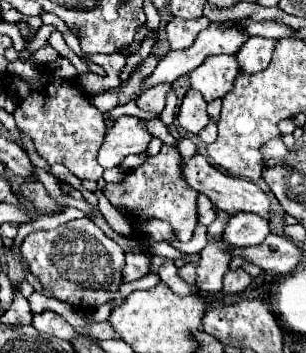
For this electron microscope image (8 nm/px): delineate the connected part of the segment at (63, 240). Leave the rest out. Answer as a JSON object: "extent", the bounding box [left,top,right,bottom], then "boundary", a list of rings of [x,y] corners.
{"extent":[21,217,123,311],"boundary":[[[87,217],[63,223],[51,231],[29,233],[21,243],[21,253],[43,289],[55,293],[59,301],[81,311],[97,309],[109,301],[115,305],[123,303],[119,295],[123,249]]]}

